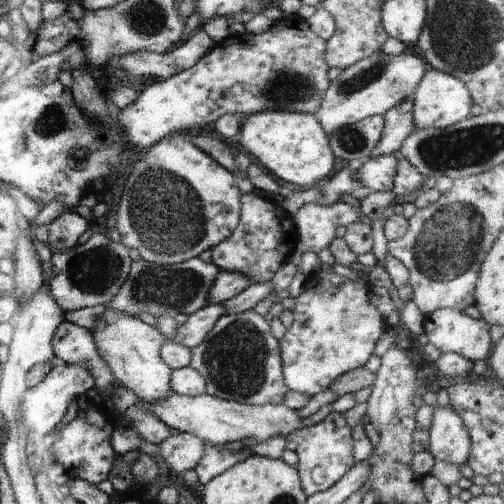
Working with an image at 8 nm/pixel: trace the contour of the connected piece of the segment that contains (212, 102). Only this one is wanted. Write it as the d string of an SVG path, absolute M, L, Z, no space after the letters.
M299 15L283 17L274 21L266 32L251 34L246 31L244 34L230 35L222 42L216 43L193 68L179 71L166 80L148 86L139 93L138 99L122 109L117 119L112 122L125 127L127 139L133 140L134 145L151 148L173 133L195 132L207 123L216 122L224 114L237 113L244 118L265 111L313 114L319 109L320 102L330 86L325 53L326 41L316 36L304 19Z

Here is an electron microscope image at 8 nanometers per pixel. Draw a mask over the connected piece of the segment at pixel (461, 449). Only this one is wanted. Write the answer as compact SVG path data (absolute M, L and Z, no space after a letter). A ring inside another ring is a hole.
M450 404L434 407L428 451L436 462L443 461L460 470L469 458L470 434L460 414L454 414L450 408Z

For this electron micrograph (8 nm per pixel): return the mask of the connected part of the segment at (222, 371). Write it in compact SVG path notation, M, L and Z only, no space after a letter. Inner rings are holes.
M254 311L228 313L220 318L214 328L208 332L207 338L192 349L189 366L204 378L205 393L226 401L252 405L283 404L284 396L289 390L284 384L278 340L270 333L268 322Z

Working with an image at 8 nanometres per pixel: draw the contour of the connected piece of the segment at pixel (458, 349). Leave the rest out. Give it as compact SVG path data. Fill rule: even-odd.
M444 308L432 312L431 315L424 315L424 334L433 346L441 352L460 354L473 364L479 360L487 361L492 352L493 343L489 334L489 325L482 319L474 320L466 316L460 310Z

